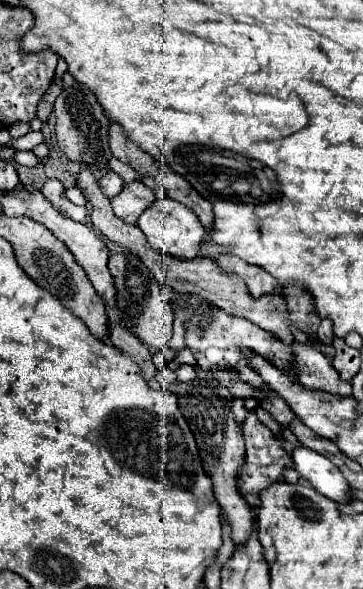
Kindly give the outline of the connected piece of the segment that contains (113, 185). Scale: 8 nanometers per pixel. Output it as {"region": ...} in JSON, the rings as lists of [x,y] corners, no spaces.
{"region":[[[108,171],[102,179],[98,179],[98,183],[100,183],[100,189],[104,191],[104,195],[108,199],[112,199],[114,195],[118,195],[122,191],[122,187],[124,187],[122,179],[116,173],[112,173],[112,171]]]}

